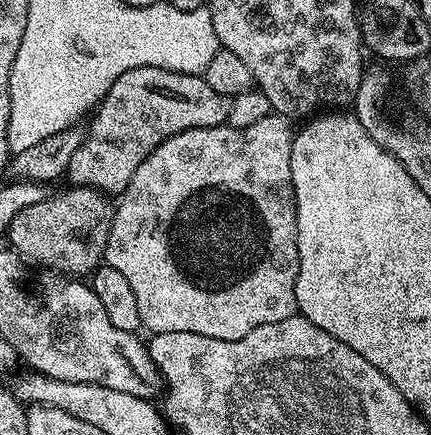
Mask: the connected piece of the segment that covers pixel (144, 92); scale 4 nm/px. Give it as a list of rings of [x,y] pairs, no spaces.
[[[141,66],[121,74],[94,109],[91,126],[87,126],[73,162],[69,162],[66,179],[81,188],[122,194],[129,186],[137,166],[169,138],[194,128],[217,128],[227,124],[230,96],[217,94],[202,75],[181,74],[153,66]]]

